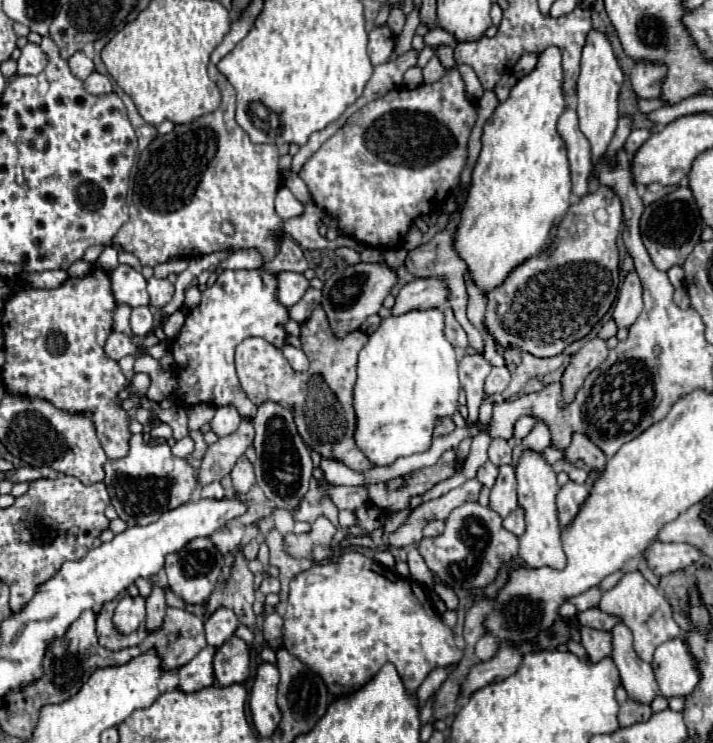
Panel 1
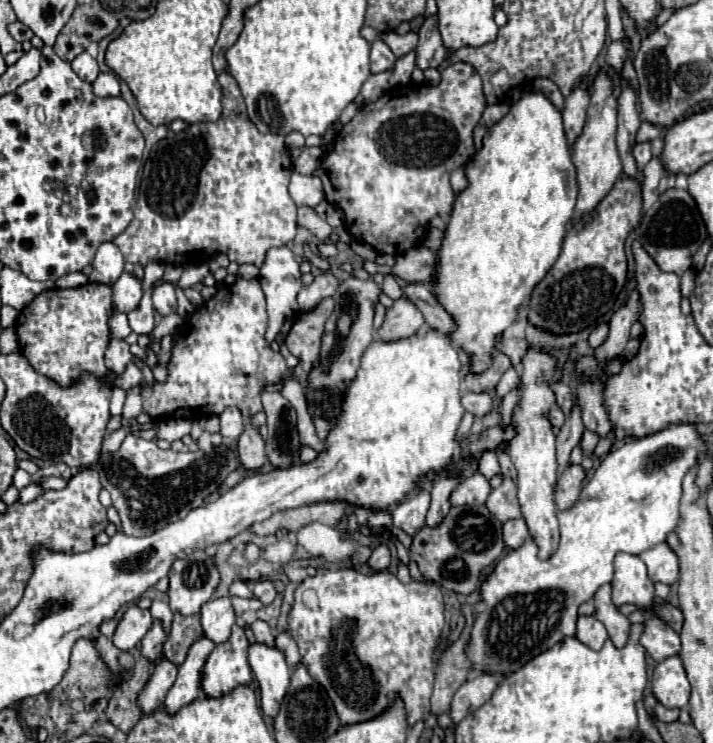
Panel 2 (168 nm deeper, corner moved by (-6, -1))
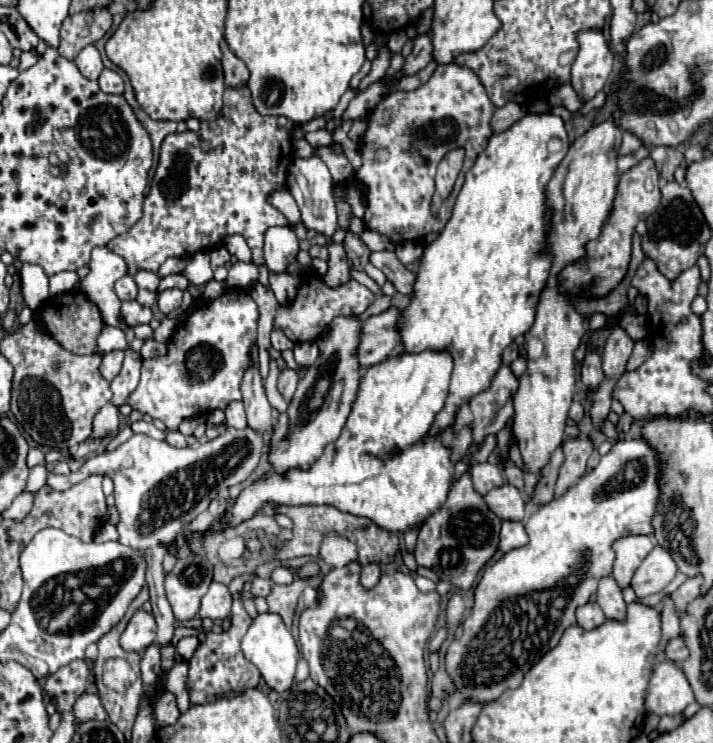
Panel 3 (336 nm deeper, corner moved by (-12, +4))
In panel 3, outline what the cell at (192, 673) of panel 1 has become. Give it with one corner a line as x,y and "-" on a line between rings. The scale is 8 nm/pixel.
166,691
156,703
156,727
172,725
176,723
178,717
180,717
180,709
176,705
176,695

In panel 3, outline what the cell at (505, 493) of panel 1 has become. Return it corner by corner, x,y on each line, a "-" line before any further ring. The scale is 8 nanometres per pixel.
502,485
492,489
484,501
488,503
488,507
492,511
496,511
496,515
500,515
500,519
508,519
508,521
522,521
526,515
526,505
524,505
524,497
522,493
514,487
514,485

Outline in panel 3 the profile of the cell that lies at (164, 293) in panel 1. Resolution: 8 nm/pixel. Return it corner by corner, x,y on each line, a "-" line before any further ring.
164,289
158,293
158,307
164,315
180,309
180,303
182,303
182,291
180,289

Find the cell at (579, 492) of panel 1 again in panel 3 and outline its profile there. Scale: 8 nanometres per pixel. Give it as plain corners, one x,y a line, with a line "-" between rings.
588,437
566,439
562,447
566,453
566,461
556,481
556,495
564,495
586,473
586,461
594,449

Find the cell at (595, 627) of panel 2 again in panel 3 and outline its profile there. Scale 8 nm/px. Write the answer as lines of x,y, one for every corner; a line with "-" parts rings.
586,603
584,607
578,607
576,617
578,617
578,625
588,631
600,627
606,621
606,615
602,613
602,609
596,603

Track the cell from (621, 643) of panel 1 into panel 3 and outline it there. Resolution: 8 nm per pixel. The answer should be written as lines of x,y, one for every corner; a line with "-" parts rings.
604,577
598,585
598,593
596,593
596,603
600,605
600,609
604,611
604,615
608,619
614,621
624,621
626,619
626,603
622,599
622,591
616,585
616,581
612,577

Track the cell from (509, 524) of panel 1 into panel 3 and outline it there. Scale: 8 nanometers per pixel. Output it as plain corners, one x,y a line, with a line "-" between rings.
504,521
500,531
500,551
510,551
516,547
524,547
528,543
528,533
522,521

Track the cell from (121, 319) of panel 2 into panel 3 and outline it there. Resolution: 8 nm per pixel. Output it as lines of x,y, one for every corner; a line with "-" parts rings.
96,247
90,259
90,273
80,281
80,287
88,295
88,299
92,299
100,307
106,325
118,329
126,329
128,325
122,319
120,313
122,301
118,299
114,285
126,273
128,273
126,261
120,255
116,255
108,247

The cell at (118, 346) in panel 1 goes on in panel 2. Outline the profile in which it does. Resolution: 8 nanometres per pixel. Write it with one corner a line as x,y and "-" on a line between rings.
112,338
110,344
108,344
108,350
106,350
106,368
114,374
122,374
126,364
130,362
132,354
130,354
130,348
128,348
128,342
126,340
118,340
118,338

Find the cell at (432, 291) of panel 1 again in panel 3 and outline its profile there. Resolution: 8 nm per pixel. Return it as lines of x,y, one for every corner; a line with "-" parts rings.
390,307
384,313
364,321
360,347
358,347
360,369
384,361
402,343
400,331
396,327
400,317
402,317
402,309

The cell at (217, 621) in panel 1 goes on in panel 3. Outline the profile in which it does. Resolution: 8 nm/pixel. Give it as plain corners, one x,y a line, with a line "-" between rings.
212,583
200,605
200,617
224,621
230,619
230,607
232,607
232,593
228,591
228,587
222,583

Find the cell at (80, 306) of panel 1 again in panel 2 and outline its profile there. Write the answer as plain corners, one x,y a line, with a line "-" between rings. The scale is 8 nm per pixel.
84,284
78,288
52,288
38,294
30,306
26,306
16,318
16,334
20,342
20,350
36,368
36,372
50,376
60,386
70,386
82,372
92,372
98,378
112,382
114,374
104,366
104,352
110,342
108,316
112,312
112,288
106,284

